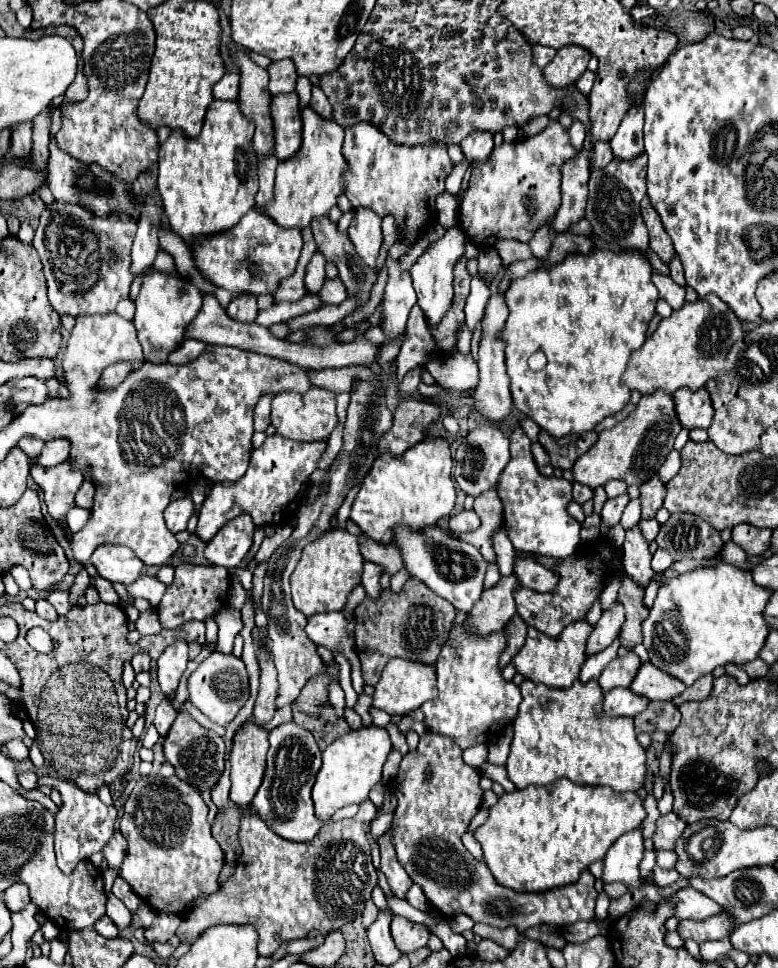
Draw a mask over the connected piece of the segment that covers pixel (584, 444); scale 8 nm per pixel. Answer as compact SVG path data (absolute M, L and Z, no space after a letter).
M540 431L540 435L538 435L538 443L540 443L540 445L546 449L546 453L550 455L552 467L562 469L562 471L572 469L572 465L576 463L576 459L578 459L580 455L584 455L596 439L598 439L598 435L596 435L594 431L588 431L588 433L584 433L576 443L572 443L572 445L568 445L568 447L560 447L546 431Z

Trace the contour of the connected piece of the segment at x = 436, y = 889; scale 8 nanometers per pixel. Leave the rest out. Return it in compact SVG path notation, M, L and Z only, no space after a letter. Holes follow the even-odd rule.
M424 733L420 737L420 743L414 751L406 753L400 771L396 779L390 783L390 791L394 793L398 807L394 811L394 821L390 827L392 833L392 845L396 849L396 857L404 871L410 875L412 883L420 885L424 895L428 897L430 905L438 909L442 915L458 915L464 913L472 917L476 923L486 923L492 927L510 927L514 925L518 931L526 931L534 925L554 925L564 927L574 921L592 921L594 919L594 903L596 903L596 889L594 889L594 877L590 871L580 873L580 879L572 885L564 885L560 889L550 889L548 893L516 893L512 889L506 889L496 883L492 877L488 865L484 861L476 861L462 845L460 837L466 831L466 825L470 825L472 817L478 813L482 803L484 789L480 787L480 771L476 767L470 767L462 761L462 749L452 741L452 737L438 737L438 733ZM426 767L432 767L432 777L426 779L424 771Z

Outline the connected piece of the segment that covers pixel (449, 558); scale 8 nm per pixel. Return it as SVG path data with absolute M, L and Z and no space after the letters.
M398 527L394 543L402 547L404 565L412 573L412 577L424 581L436 595L450 601L456 611L468 613L472 605L480 599L482 581L484 581L488 563L482 559L478 549L474 549L470 543L450 537L440 527L430 527L430 529L424 529L422 533L414 533L410 529Z

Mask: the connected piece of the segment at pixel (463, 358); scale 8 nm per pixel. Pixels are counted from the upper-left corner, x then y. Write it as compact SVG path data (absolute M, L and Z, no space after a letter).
M454 353L444 361L426 363L426 371L436 379L436 383L450 391L470 391L478 385L478 365L472 355Z

